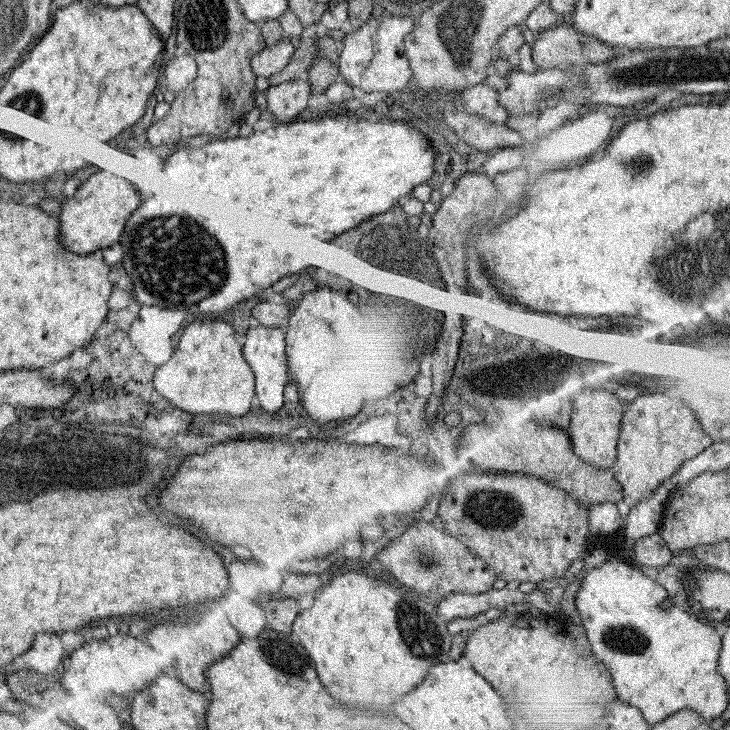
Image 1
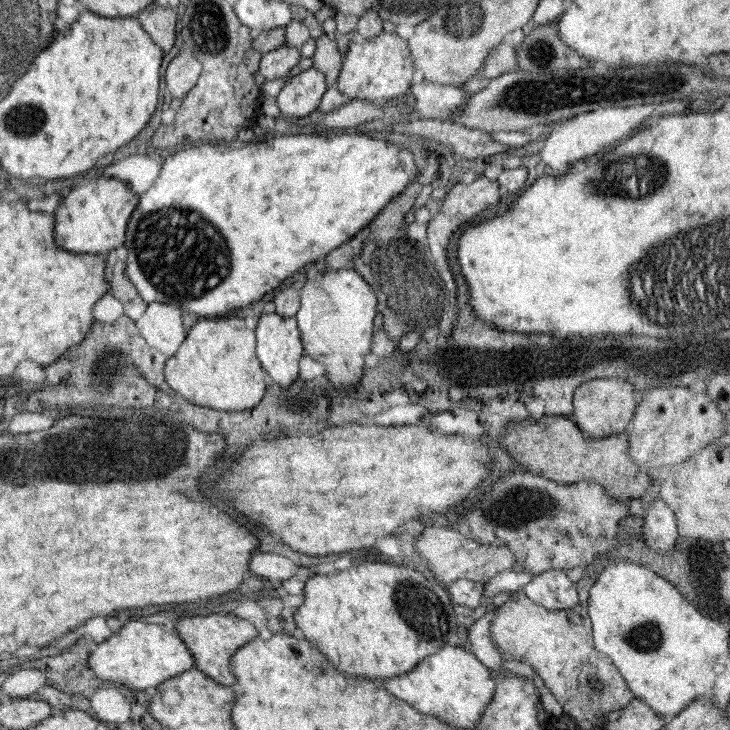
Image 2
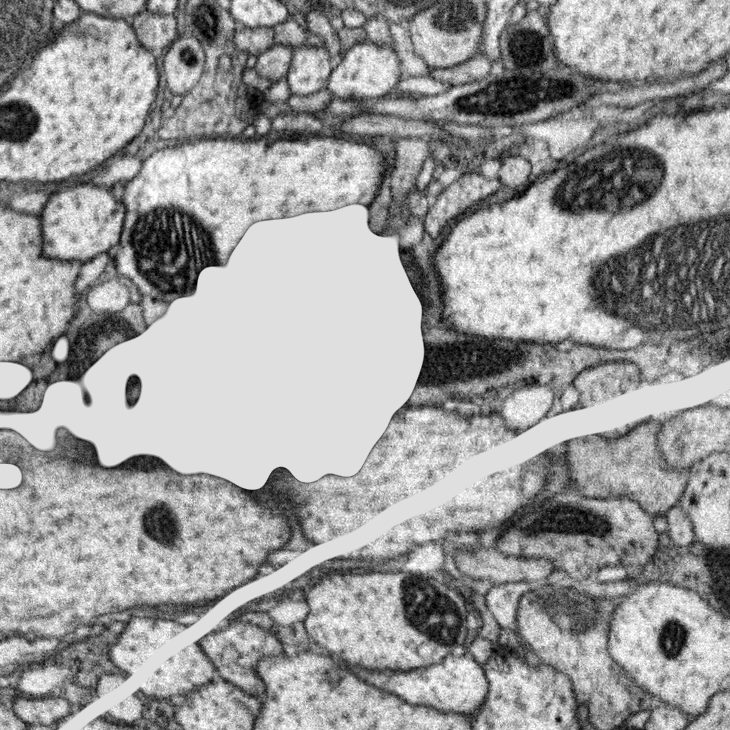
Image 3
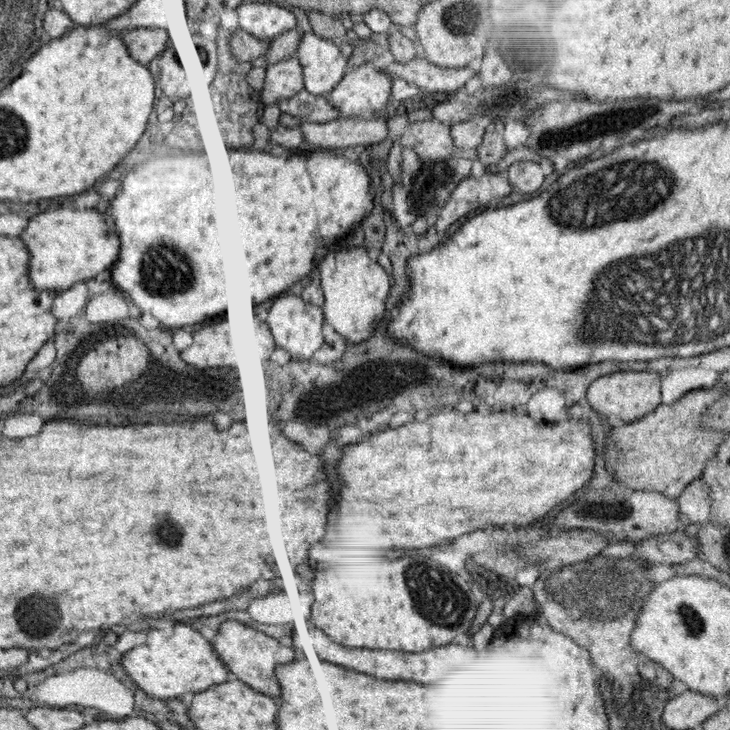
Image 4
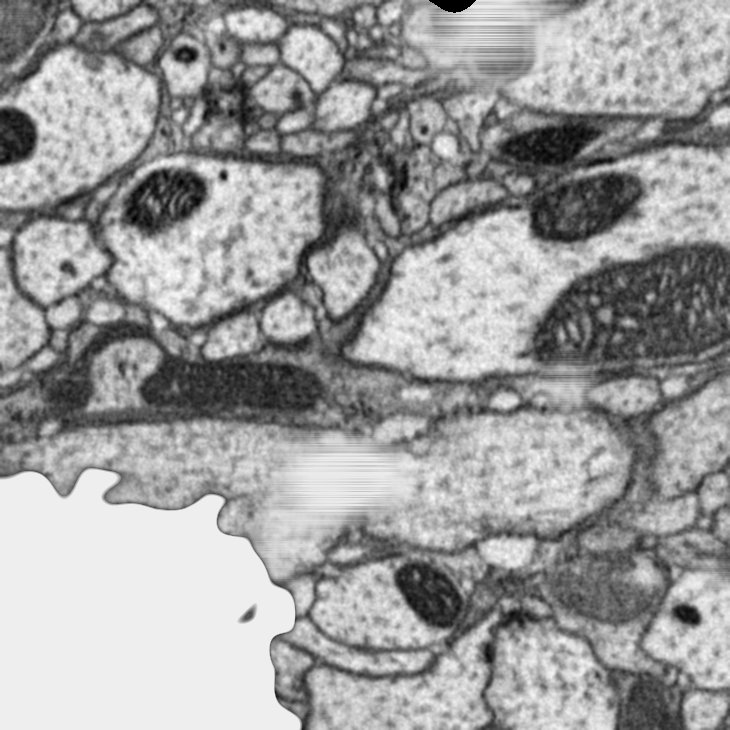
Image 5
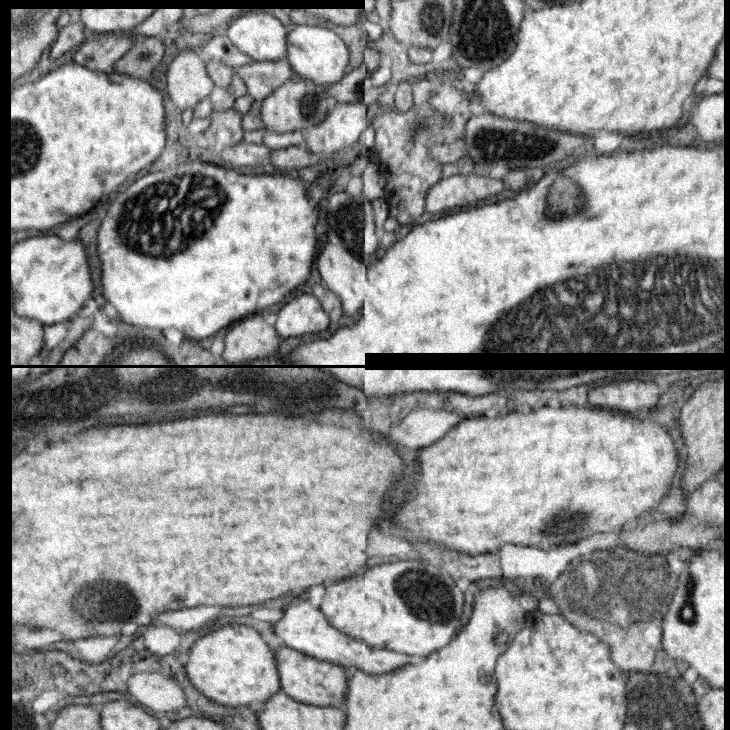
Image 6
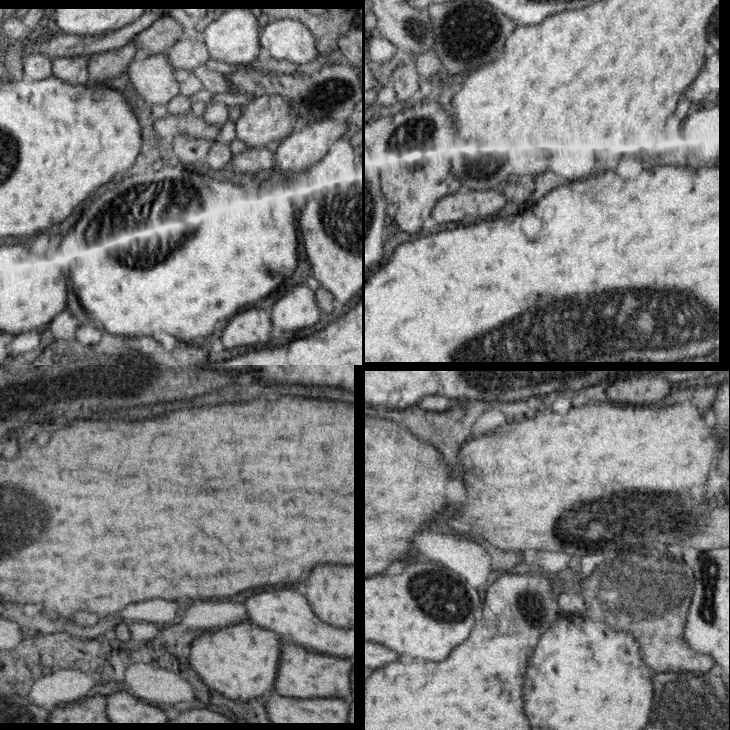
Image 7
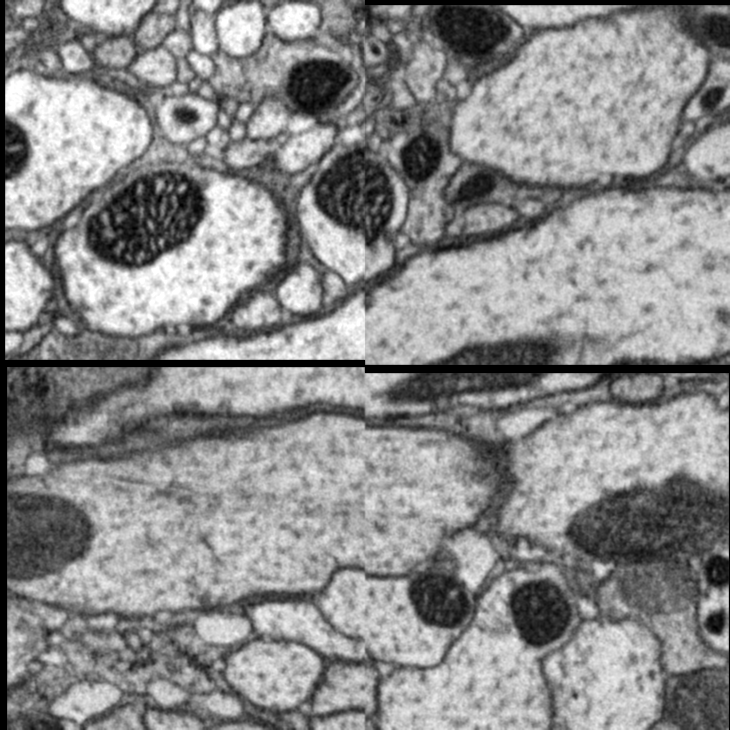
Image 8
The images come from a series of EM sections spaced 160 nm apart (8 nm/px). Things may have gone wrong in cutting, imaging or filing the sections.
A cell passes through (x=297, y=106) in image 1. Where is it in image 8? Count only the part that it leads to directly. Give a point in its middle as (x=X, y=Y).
(x=297, y=19)

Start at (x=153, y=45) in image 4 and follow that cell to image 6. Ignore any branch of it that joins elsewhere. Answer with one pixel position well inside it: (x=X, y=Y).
(x=141, y=60)

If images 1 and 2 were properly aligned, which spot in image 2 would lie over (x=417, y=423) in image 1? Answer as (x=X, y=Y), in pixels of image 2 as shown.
(x=425, y=412)

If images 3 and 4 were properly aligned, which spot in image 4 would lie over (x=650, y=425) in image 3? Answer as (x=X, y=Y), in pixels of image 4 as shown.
(x=651, y=410)

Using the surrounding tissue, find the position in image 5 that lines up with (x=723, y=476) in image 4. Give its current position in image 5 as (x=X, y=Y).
(x=716, y=477)

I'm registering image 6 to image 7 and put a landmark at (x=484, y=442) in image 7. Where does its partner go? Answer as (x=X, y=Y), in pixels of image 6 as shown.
(x=475, y=442)

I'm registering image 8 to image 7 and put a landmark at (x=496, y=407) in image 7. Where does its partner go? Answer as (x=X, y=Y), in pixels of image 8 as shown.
(x=491, y=411)

